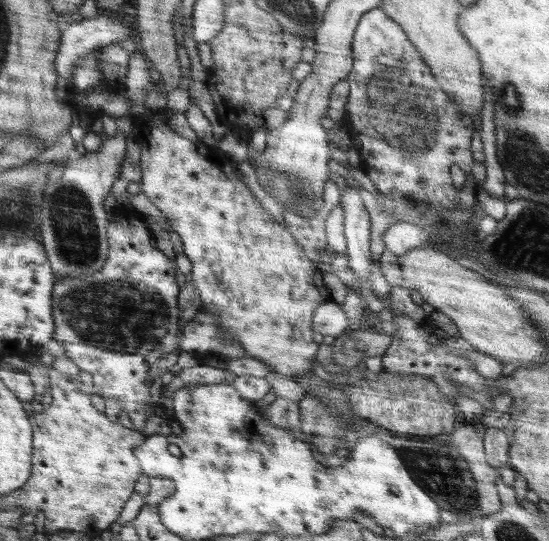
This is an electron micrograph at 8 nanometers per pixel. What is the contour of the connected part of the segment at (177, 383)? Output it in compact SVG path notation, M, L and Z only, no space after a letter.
M202 363L198 366L183 369L175 378L164 386L163 392L172 399L178 389L183 389L188 385L211 385L211 384L232 384L237 375L228 370L215 369Z

